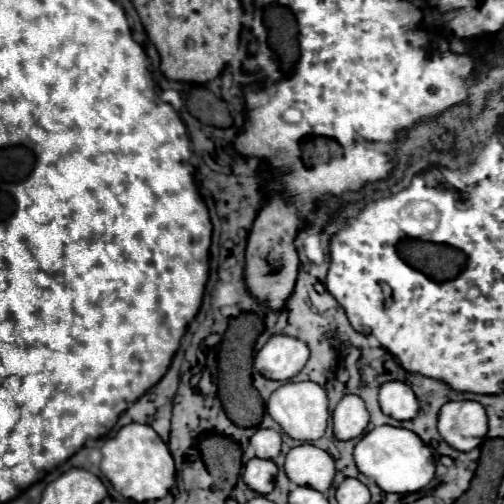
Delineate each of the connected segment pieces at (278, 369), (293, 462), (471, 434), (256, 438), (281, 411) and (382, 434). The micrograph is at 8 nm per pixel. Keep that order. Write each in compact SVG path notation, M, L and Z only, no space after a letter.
M274 335L254 357L254 369L276 381L290 381L296 377L310 357L308 345L286 335Z
M312 443L290 449L284 467L290 481L312 487L320 493L326 493L334 479L334 459Z
M450 401L440 411L438 431L450 447L472 451L488 433L486 411L476 401Z
M258 429L250 439L254 455L260 459L276 459L280 453L280 443L280 433L274 429Z
M312 381L304 383L284 383L280 389L272 393L272 397L266 401L266 411L270 417L282 427L286 435L298 441L316 441L324 435L326 425L328 425L328 397L324 389Z
M374 427L354 449L358 469L386 493L414 493L434 479L434 457L430 447L412 431L398 427Z

